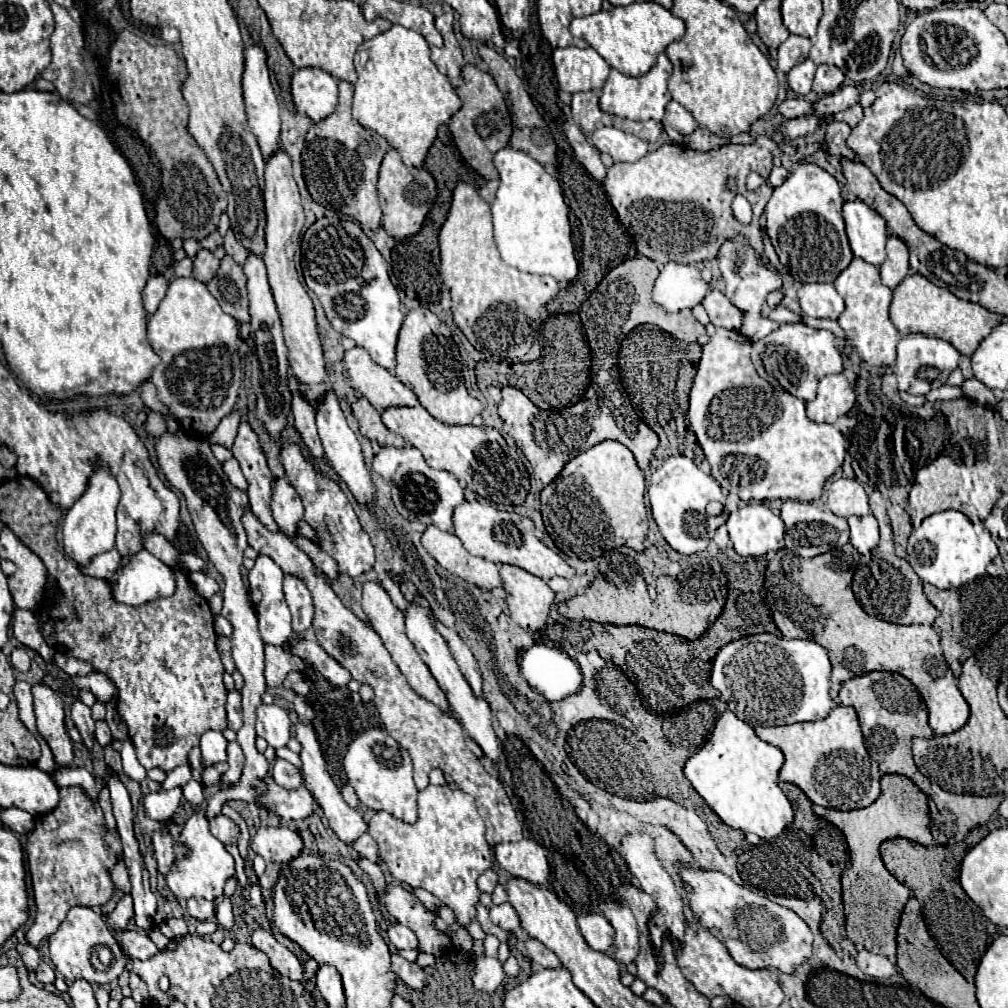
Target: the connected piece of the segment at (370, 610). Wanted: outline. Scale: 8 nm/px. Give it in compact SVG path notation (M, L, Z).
M376 581L364 583L362 609L364 609L364 613L368 615L372 629L374 629L374 631L380 635L380 639L384 641L388 653L392 655L392 661L398 665L398 669L400 669L400 671L404 673L404 677L408 679L410 687L412 687L420 697L424 697L426 701L434 703L438 709L442 709L446 715L454 717L454 713L452 713L452 709L450 709L450 705L448 705L448 701L446 701L444 691L438 687L438 683L436 683L436 679L432 677L432 673L428 673L428 667L420 661L418 653L412 649L412 643L408 641L408 637L406 637L406 633L404 633L404 615L402 615L402 611L390 601L388 593L380 587L380 583L376 583Z

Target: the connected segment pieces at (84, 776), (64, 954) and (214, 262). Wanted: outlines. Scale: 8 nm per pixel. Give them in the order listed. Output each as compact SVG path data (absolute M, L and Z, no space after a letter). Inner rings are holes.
M74 767L74 769L64 769L64 771L58 771L54 769L50 773L50 777L56 777L60 781L60 787L70 787L70 785L80 785L86 789L86 793L96 799L98 797L98 787L96 787L96 779L92 773L88 773L86 769L80 769L80 767Z
M72 907L68 911L66 921L60 925L60 929L50 937L50 959L56 965L56 969L64 975L64 979L68 983L76 981L76 979L86 979L88 983L96 983L96 985L108 985L112 981L118 979L118 975L124 971L126 967L126 959L116 943L116 939L112 937L112 933L108 931L106 921L102 919L102 915L94 909L88 907ZM100 947L110 949L112 953L112 961L110 963L102 963L98 957Z
M200 249L196 259L194 259L194 279L208 283L210 279L216 277L218 269L220 269L220 261L214 257L214 253Z

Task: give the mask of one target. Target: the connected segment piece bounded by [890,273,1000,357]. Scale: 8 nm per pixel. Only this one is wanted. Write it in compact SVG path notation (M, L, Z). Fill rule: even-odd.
M914 273L904 277L902 283L894 289L894 297L890 305L890 321L902 335L924 333L930 337L938 337L952 343L962 355L970 357L980 345L980 341L990 335L992 327L1000 323L1000 317L996 313L990 313L978 303L958 299L948 289L940 289L934 283L930 283L926 277Z

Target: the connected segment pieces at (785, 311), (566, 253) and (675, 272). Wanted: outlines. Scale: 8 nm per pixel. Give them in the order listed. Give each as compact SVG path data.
M776 305L776 307L772 309L772 313L770 313L770 319L776 321L776 323L798 323L798 321L802 321L802 315L790 311L790 309L784 307L784 305Z
M504 147L494 155L494 165L500 173L500 187L492 203L492 221L494 221L494 239L502 259L526 273L552 275L558 281L566 283L578 275L578 259L574 255L572 235L570 235L569 207L564 201L560 183L538 163L534 157L512 147Z
M666 263L654 283L652 301L666 313L678 313L698 305L708 291L708 283L700 277L696 265Z

